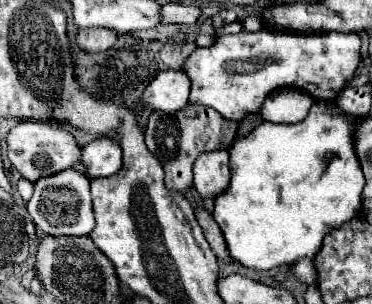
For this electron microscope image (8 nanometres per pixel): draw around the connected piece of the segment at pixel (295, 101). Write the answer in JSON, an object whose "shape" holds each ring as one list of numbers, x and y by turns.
{"shape":[[287,88,271,92,271,96,263,102,261,116,269,122,299,122,307,116,313,98,305,92,291,90,291,96,287,96]]}

